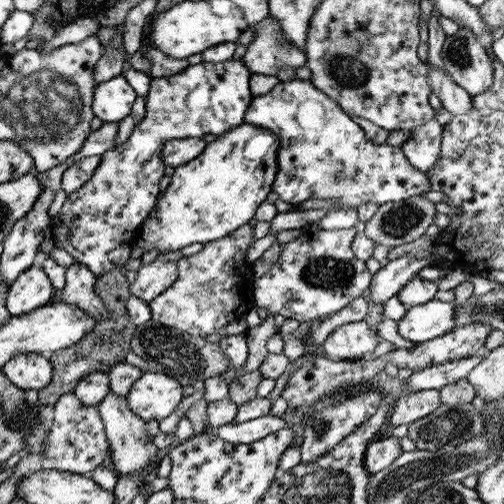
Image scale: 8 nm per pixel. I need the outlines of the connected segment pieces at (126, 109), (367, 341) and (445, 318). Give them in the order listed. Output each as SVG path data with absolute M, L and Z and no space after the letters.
M122 74L96 84L90 104L93 117L103 123L118 123L129 115L135 92Z
M359 318L334 328L320 345L327 359L356 361L370 356L377 343L372 328Z
M428 300L425 304L410 306L396 321L397 334L409 342L431 340L453 330L453 303Z

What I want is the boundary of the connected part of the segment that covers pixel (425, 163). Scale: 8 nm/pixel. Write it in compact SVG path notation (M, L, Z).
M433 119L410 131L409 138L400 147L403 157L421 172L433 170L433 164L439 160L441 154L443 126Z

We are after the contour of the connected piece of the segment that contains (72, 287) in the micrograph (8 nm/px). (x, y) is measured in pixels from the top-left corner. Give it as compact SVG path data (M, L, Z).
M78 261L65 268L64 286L61 288L59 302L77 305L92 316L96 321L109 320L109 314L94 293L94 282L97 276L93 275L83 264Z

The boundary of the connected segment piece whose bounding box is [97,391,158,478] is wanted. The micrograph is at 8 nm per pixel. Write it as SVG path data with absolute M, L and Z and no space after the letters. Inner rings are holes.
M111 391L97 404L97 412L104 426L104 433L110 448L112 472L118 478L146 470L158 455L158 449L146 433L146 421L129 411L125 397L117 397Z

